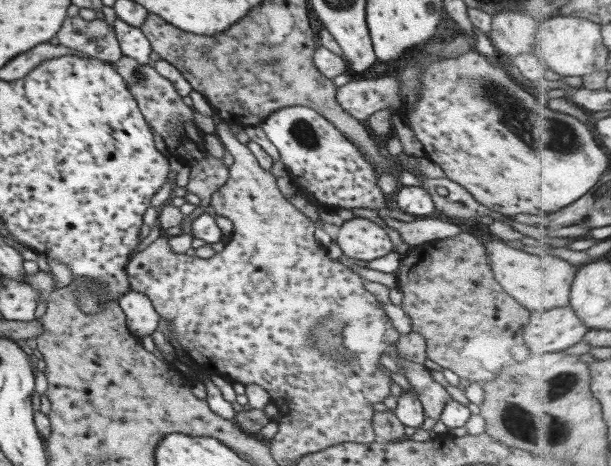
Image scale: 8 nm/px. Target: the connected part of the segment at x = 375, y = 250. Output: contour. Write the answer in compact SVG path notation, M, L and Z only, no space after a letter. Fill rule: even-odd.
M353 217L339 226L336 239L342 256L367 261L392 252L392 244L381 226L362 217Z

